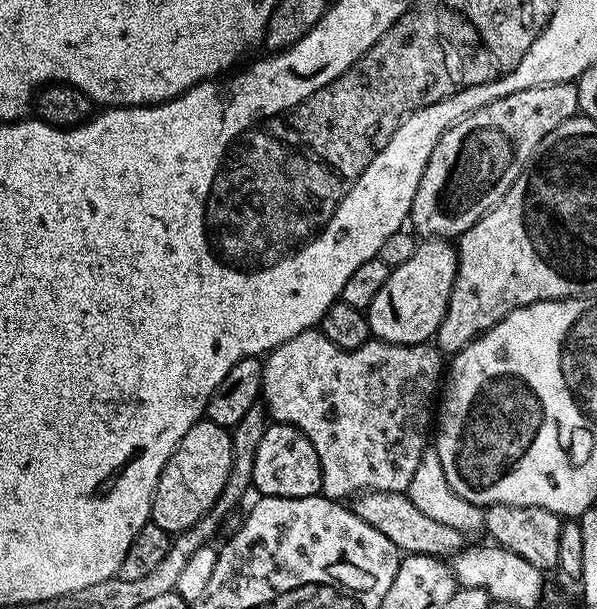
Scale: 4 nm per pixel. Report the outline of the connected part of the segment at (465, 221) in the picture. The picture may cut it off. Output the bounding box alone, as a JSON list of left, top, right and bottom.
[410,81,579,240]

